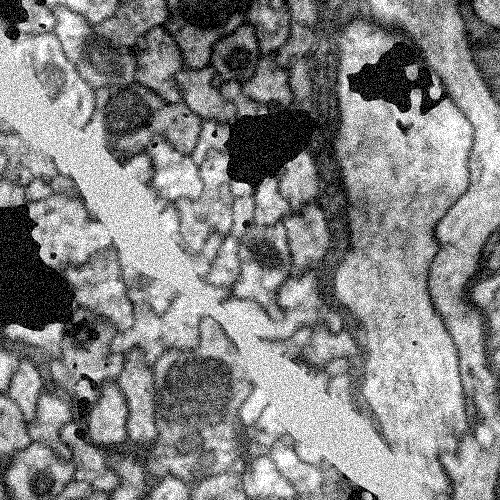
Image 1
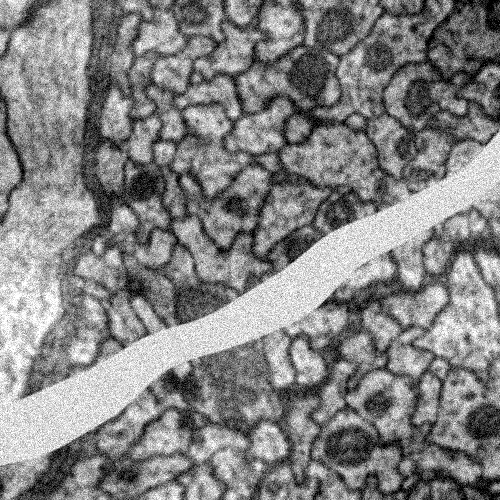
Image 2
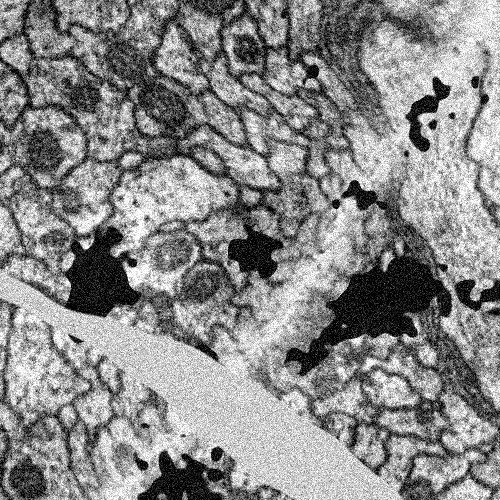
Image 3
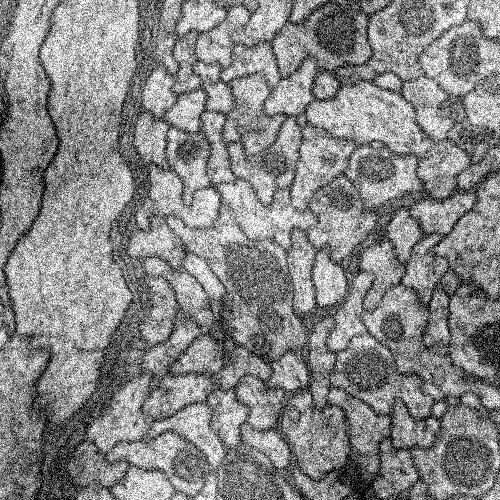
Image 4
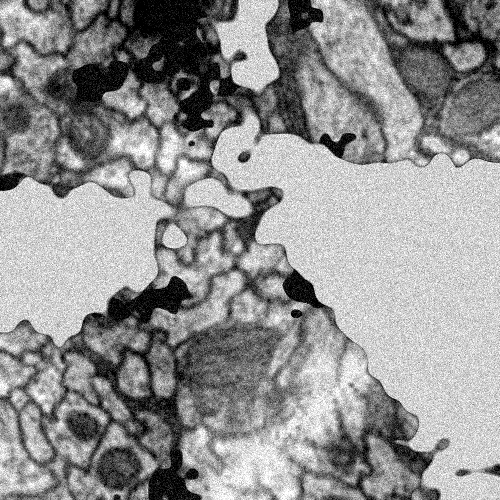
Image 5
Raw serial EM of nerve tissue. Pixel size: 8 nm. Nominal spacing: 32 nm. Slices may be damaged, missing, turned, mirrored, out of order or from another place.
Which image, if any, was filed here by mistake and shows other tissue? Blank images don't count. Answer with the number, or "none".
none

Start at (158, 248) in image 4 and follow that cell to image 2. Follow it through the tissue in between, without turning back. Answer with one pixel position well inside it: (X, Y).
(108, 273)

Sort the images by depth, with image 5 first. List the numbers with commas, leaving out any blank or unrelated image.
5, 3, 2, 1, 4

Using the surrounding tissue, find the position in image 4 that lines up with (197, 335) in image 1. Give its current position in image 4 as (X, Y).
(239, 222)

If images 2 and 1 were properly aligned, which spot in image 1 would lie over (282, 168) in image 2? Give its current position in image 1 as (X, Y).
(110, 245)

